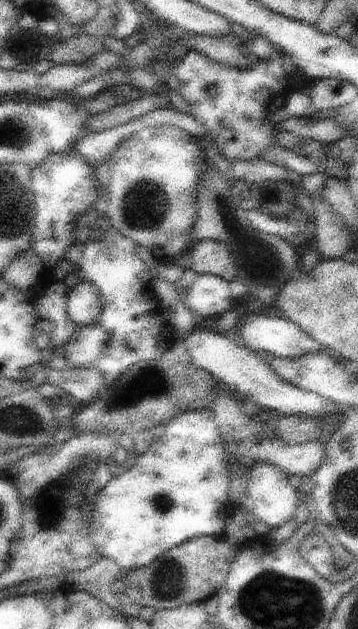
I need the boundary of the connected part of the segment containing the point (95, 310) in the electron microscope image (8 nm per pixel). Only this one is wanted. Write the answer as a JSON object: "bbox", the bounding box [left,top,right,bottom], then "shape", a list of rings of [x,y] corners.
{"bbox":[67,278,105,326],"shape":[[[85,278],[79,280],[70,290],[67,296],[69,318],[77,326],[95,324],[105,308],[99,286]]]}

